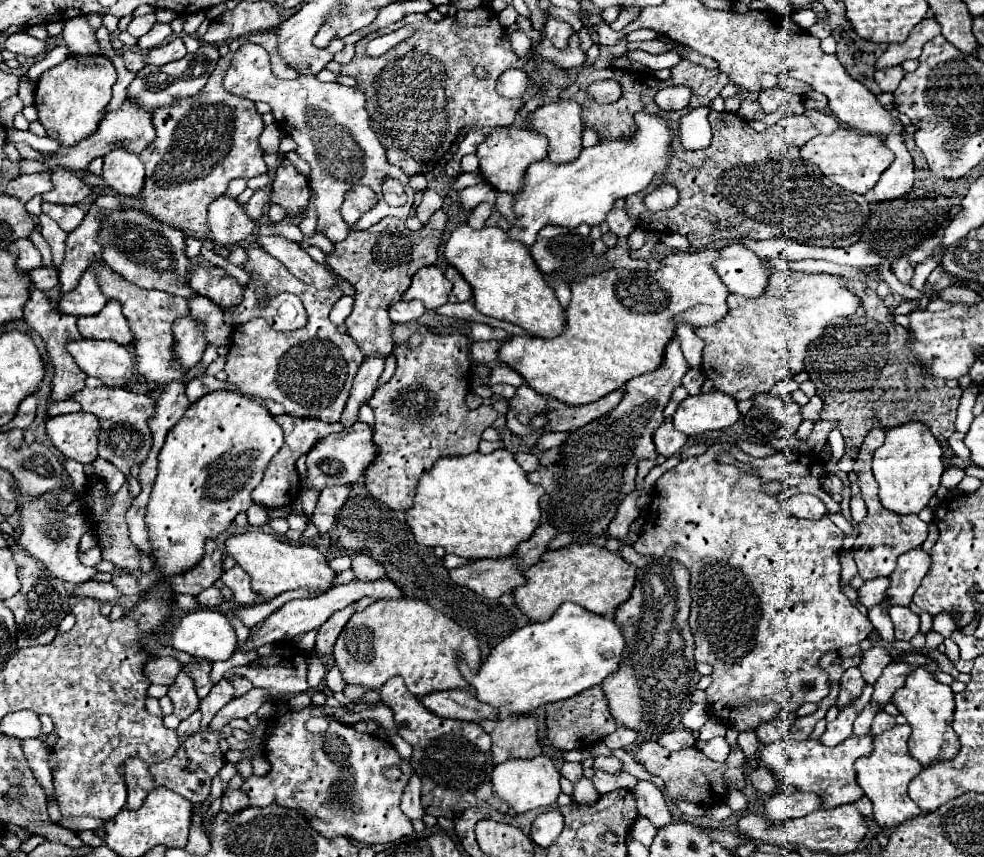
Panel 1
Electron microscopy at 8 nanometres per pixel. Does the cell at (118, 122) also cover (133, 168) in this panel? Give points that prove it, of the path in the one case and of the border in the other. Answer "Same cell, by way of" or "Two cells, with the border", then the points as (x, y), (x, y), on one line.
Two cells, with the border (104, 158), (111, 151), (114, 151), (114, 148), (121, 148), (125, 151), (128, 151), (129, 153), (139, 156)

